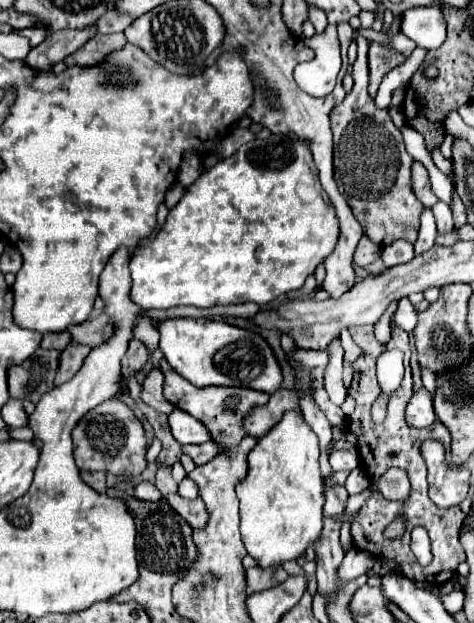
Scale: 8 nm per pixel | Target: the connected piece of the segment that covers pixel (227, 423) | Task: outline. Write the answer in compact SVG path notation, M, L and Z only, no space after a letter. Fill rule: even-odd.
M163 358L161 360L161 372L165 374L165 384L163 384L163 394L165 398L179 410L185 410L187 414L191 414L193 418L197 418L199 422L205 424L205 428L209 430L213 442L217 446L221 446L221 454L227 452L229 448L235 448L243 438L245 438L245 428L243 428L243 420L251 414L253 408L257 406L265 406L265 402L269 402L269 394L265 392L257 392L257 390L249 390L249 388L227 388L227 386L207 386L207 388L197 388L191 382L187 382L185 378L181 378L171 366L169 362Z

